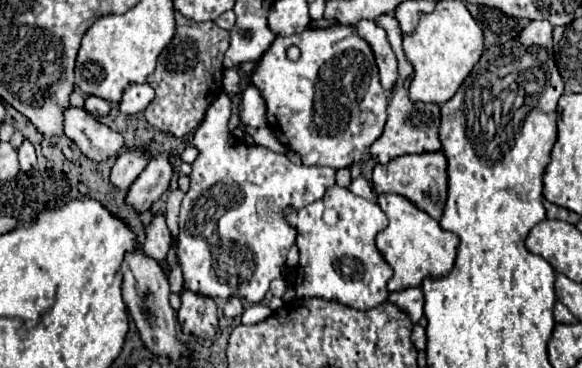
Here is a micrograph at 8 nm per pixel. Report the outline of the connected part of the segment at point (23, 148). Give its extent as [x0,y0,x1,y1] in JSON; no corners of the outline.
[18,139,36,171]

